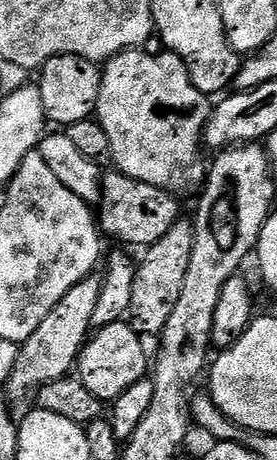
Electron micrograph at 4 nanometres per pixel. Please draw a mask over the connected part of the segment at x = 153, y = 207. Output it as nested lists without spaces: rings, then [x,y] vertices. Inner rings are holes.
[[[109,170],[101,177],[101,202],[99,205],[99,228],[106,237],[114,236],[125,244],[148,246],[159,242],[179,218],[178,197],[132,180],[122,172]],[[101,211],[101,212],[100,212]],[[109,235],[109,236],[108,236]]]

